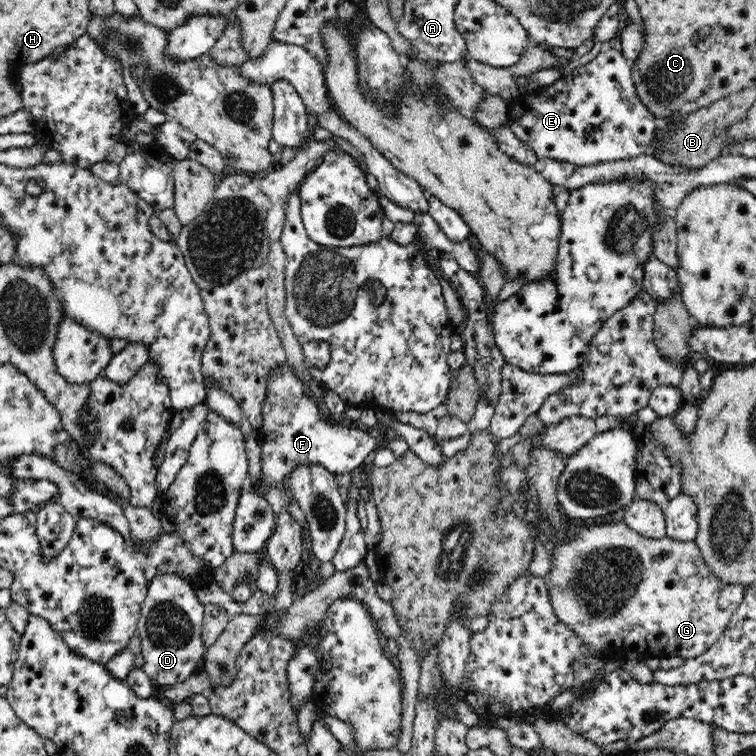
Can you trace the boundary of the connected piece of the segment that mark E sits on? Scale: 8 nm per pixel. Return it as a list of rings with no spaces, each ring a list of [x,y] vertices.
[[[612,44],[604,48],[592,61],[562,77],[555,84],[541,88],[537,93],[516,98],[508,106],[507,127],[520,140],[530,144],[538,158],[546,157],[584,166],[637,157],[649,152],[659,121],[638,99],[630,60],[622,54],[620,48]]]

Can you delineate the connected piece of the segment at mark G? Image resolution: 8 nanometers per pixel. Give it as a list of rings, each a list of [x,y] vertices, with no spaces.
[[[624,519],[611,521],[604,524],[586,525],[576,528],[572,534],[562,536],[560,540],[554,542],[554,548],[551,553],[552,568],[548,574],[545,585],[550,597],[550,604],[557,619],[569,629],[571,634],[577,636],[584,646],[587,646],[589,656],[598,660],[607,660],[611,657],[632,657],[633,654],[639,660],[646,661],[648,658],[666,658],[666,656],[680,656],[685,660],[698,658],[704,654],[708,648],[718,642],[720,636],[726,630],[730,617],[738,608],[742,600],[745,587],[740,584],[724,584],[714,574],[710,573],[710,569],[706,567],[705,560],[702,558],[701,552],[695,542],[678,542],[670,540],[664,536],[660,540],[646,538],[632,530],[624,522]]]

